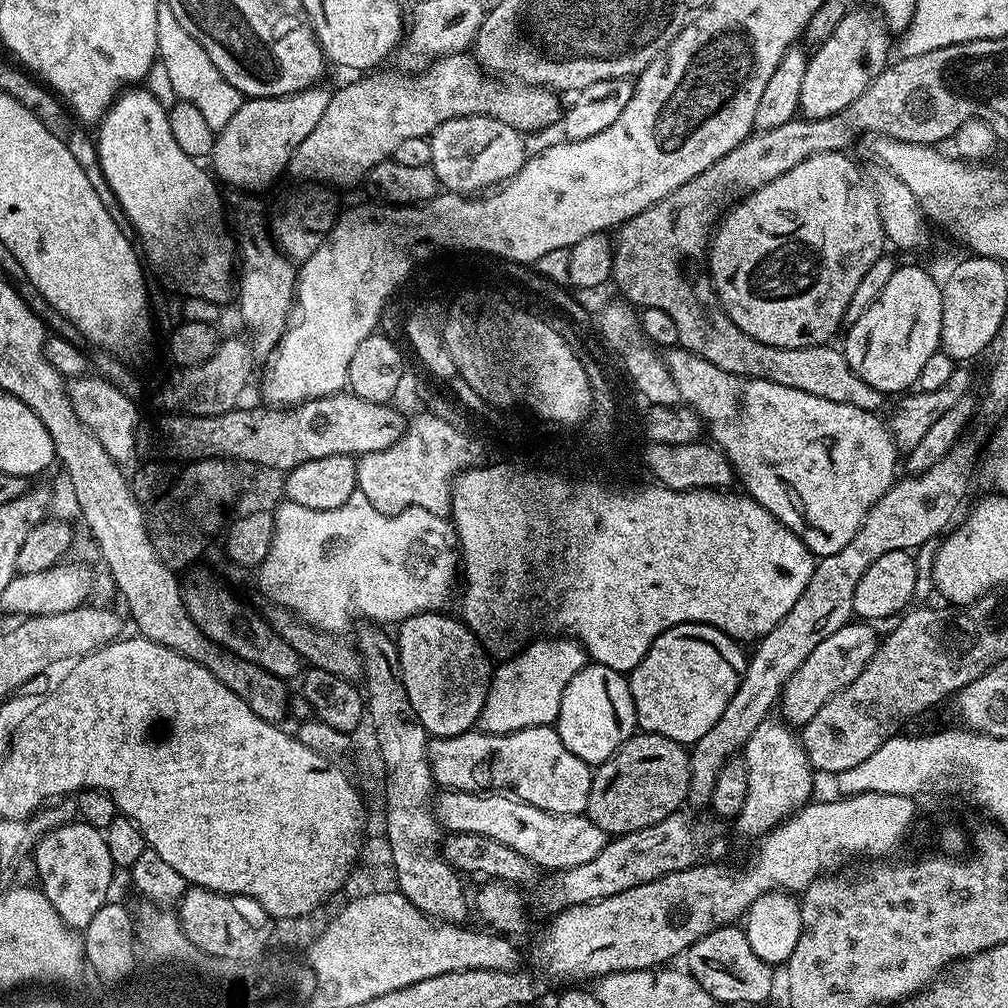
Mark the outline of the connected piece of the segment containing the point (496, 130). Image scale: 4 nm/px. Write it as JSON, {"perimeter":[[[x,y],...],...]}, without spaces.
{"perimeter":[[[454,116],[430,133],[432,162],[441,185],[457,194],[480,194],[510,179],[528,161],[525,133],[493,116]]]}

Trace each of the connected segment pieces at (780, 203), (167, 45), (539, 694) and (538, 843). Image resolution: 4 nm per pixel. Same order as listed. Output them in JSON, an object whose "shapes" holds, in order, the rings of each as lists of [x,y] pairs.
{"shapes":[[[[831,152],[830,154],[814,154],[814,158],[806,158],[806,162],[798,162],[798,166],[794,166],[794,170],[786,170],[786,174],[782,174],[782,178],[774,178],[774,182],[770,182],[766,186],[762,186],[756,192],[749,192],[739,202],[733,203],[731,207],[723,213],[722,219],[717,223],[714,229],[714,235],[710,241],[710,247],[706,257],[706,268],[710,273],[710,279],[716,289],[717,296],[724,303],[724,308],[730,314],[730,318],[742,330],[746,330],[746,334],[750,334],[750,338],[758,338],[758,342],[766,342],[766,346],[774,346],[775,348],[801,348],[802,346],[818,346],[819,344],[828,344],[831,336],[835,334],[844,324],[844,315],[850,306],[850,300],[854,298],[854,290],[858,290],[858,282],[862,282],[862,277],[866,275],[866,270],[870,270],[870,266],[874,266],[874,262],[878,262],[878,258],[885,255],[886,239],[883,232],[882,220],[879,217],[878,202],[873,192],[873,186],[860,173],[860,168],[854,161],[844,152]]],[[[161,2],[158,6],[157,36],[158,60],[166,66],[176,99],[191,102],[205,116],[211,128],[218,130],[226,126],[226,122],[230,122],[230,118],[234,118],[240,109],[242,94],[234,90],[234,86],[230,86],[222,74],[218,74],[218,66],[210,62],[210,54],[206,54],[206,50],[202,50],[202,46],[198,46],[198,42],[194,42],[186,30],[182,30],[167,2]]],[[[567,636],[533,640],[493,671],[492,685],[488,688],[478,721],[479,731],[490,732],[493,736],[505,736],[543,724],[555,725],[566,686],[570,686],[574,674],[578,674],[578,670],[582,670],[589,660],[579,640]]],[[[440,790],[434,796],[436,820],[445,833],[482,834],[482,838],[494,838],[510,850],[518,850],[530,862],[549,873],[561,872],[574,866],[586,866],[607,846],[610,839],[585,814],[583,816],[563,816],[538,810],[525,800],[517,800],[511,794],[491,792],[454,792]]]]}

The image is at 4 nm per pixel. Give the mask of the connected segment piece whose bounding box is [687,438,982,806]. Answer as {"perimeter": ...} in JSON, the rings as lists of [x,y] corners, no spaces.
{"perimeter":[[[961,438],[948,451],[946,458],[942,458],[942,462],[935,464],[929,472],[908,478],[912,480],[897,479],[868,511],[858,534],[854,534],[854,538],[846,542],[846,546],[842,546],[838,554],[822,556],[816,560],[810,582],[806,582],[802,598],[794,602],[794,610],[790,610],[790,614],[786,614],[786,618],[782,618],[782,622],[755,645],[756,653],[751,653],[742,682],[734,698],[730,698],[726,710],[722,710],[722,718],[718,718],[718,722],[714,722],[714,726],[691,745],[688,758],[689,805],[711,805],[718,772],[722,770],[722,766],[726,766],[728,760],[743,753],[750,734],[758,730],[763,720],[769,719],[771,712],[768,711],[777,707],[780,692],[794,670],[798,670],[798,666],[802,666],[802,662],[806,662],[806,658],[814,654],[814,649],[824,639],[830,638],[830,634],[842,630],[842,626],[850,623],[854,616],[854,590],[858,590],[862,574],[870,570],[873,562],[878,562],[882,554],[890,554],[890,550],[917,550],[916,548],[930,543],[932,539],[935,541],[949,527],[947,524],[959,510],[960,503],[968,492],[968,479],[972,476],[972,463],[976,460],[979,448],[981,451],[982,444],[978,441]]]}

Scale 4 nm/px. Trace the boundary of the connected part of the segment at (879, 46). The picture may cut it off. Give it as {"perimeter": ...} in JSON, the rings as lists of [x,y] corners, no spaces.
{"perimeter":[[[865,6],[857,12],[856,9],[849,10],[846,18],[835,27],[834,34],[809,55],[800,99],[803,119],[830,118],[846,110],[846,106],[850,106],[850,102],[878,78],[881,70],[888,67],[888,39],[888,25],[871,7]]]}

